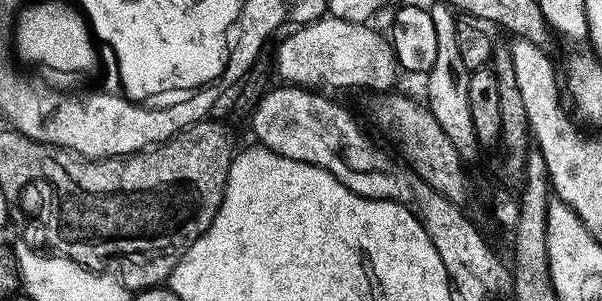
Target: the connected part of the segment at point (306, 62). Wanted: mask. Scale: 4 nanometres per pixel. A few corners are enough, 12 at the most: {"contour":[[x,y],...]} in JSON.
{"contour":[[325,16],[276,50],[285,83],[389,91],[391,41]]}

